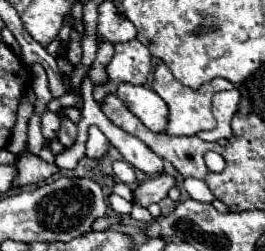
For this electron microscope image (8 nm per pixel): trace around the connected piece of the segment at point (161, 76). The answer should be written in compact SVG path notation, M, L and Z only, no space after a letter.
M159 64L157 70L153 72L155 80L153 80L153 90L167 102L169 106L169 126L167 126L167 134L171 136L193 136L199 130L213 130L215 126L215 118L211 114L211 98L215 92L221 90L233 90L235 86L225 80L225 78L213 78L211 82L203 84L199 90L191 90L187 86L183 86L179 80L173 78L171 70L165 64Z

